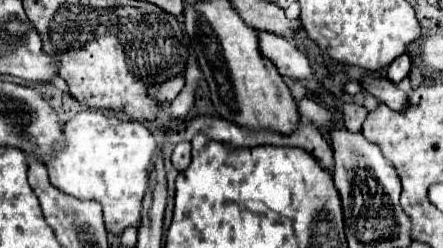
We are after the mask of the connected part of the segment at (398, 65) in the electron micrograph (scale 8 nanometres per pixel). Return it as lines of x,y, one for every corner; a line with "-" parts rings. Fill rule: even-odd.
401,55
399,59
395,59
395,61
387,67
387,79
397,85
401,79
405,79
405,77
409,75
409,69
411,69
411,59
409,59
409,55

